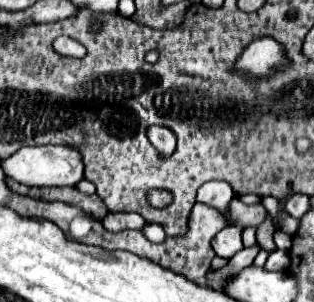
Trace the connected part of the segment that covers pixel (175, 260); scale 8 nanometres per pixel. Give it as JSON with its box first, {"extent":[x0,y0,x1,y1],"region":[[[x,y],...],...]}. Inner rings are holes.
{"extent":[88,203,226,283],"region":[[[196,203],[194,209],[192,209],[192,217],[190,217],[190,223],[188,223],[188,233],[184,237],[168,237],[164,243],[152,243],[144,237],[144,233],[136,233],[136,231],[124,231],[124,233],[108,233],[100,221],[94,221],[94,229],[92,233],[88,235],[88,245],[96,245],[96,247],[102,247],[102,249],[110,249],[110,251],[130,251],[138,257],[144,257],[164,269],[170,269],[174,273],[180,273],[184,275],[186,279],[194,281],[194,283],[200,283],[204,279],[204,273],[208,273],[210,269],[210,261],[214,259],[214,249],[212,249],[212,239],[214,235],[226,227],[226,221],[224,221],[224,215],[220,215],[216,209],[208,207],[208,205],[202,205],[202,203]]]}

